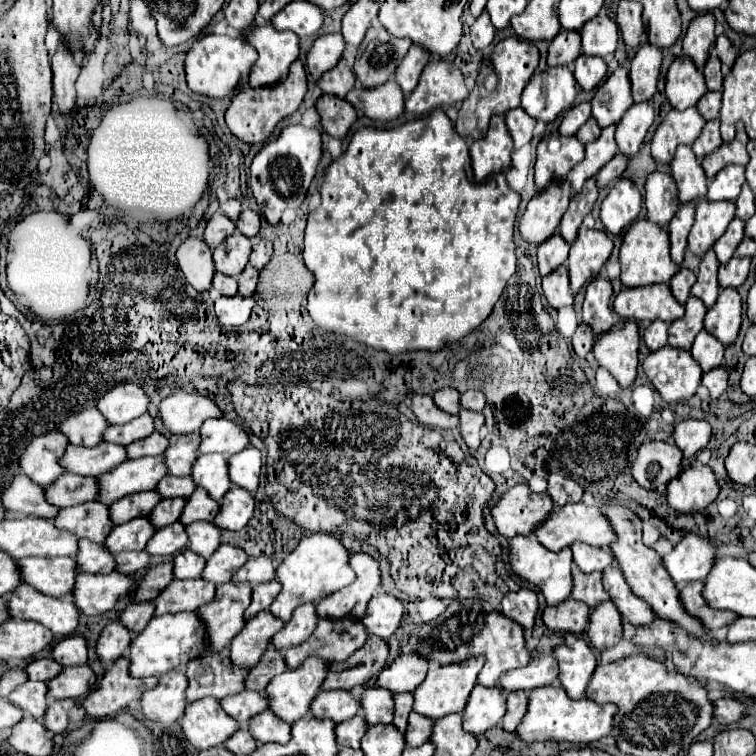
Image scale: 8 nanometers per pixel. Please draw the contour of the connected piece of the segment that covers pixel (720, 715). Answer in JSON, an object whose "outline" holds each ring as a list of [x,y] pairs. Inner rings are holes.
{"outline":[[[721,697],[721,699],[713,701],[713,707],[715,707],[713,717],[721,725],[731,725],[745,715],[745,705],[737,699],[731,699],[731,697]]]}

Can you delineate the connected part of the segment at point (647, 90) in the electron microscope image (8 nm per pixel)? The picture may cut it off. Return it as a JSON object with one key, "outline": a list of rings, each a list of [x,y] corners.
{"outline":[[[643,43],[639,47],[635,59],[631,59],[629,79],[631,79],[631,91],[633,91],[635,103],[649,101],[655,95],[661,61],[663,61],[663,53],[655,51],[655,47],[651,47],[651,43]]]}

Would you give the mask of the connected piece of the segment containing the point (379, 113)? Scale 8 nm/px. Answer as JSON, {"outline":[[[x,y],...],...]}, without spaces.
{"outline":[[[387,81],[383,87],[375,87],[371,91],[365,91],[363,87],[355,87],[353,91],[347,93],[347,101],[375,121],[393,121],[403,113],[403,93],[399,91],[399,85],[395,81]]]}

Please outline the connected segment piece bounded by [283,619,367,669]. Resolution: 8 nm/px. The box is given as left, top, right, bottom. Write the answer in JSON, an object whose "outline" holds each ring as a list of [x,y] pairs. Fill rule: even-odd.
{"outline":[[[321,619],[313,635],[299,647],[287,649],[283,657],[289,669],[297,669],[303,663],[303,659],[311,655],[327,663],[339,663],[345,661],[349,655],[353,655],[355,649],[363,647],[365,639],[367,633],[363,631],[361,621],[357,619],[341,619],[341,621]]]}

